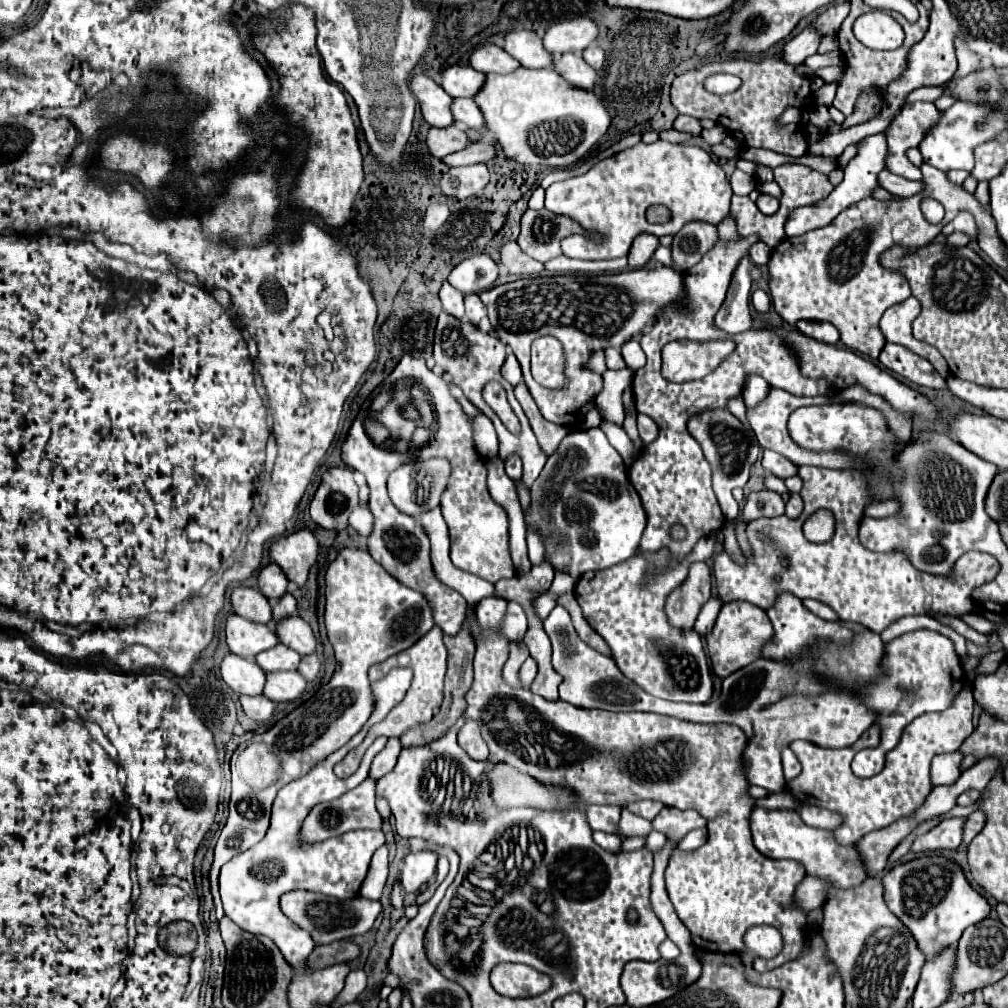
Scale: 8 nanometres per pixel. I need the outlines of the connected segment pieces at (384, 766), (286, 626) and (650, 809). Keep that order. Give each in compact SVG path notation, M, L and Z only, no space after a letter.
M395 737L389 739L387 745L385 745L385 749L383 749L381 753L375 755L375 759L373 759L373 763L371 763L369 777L373 777L373 779L377 781L377 779L383 777L385 773L389 773L389 771L395 767L395 763L397 763L399 751L401 751L401 743L399 743L399 739L395 739Z
M299 615L283 617L279 623L275 623L275 635L283 645L295 649L299 655L315 653L315 647L317 647L315 635L309 623L305 623Z
M635 801L627 809L631 809L633 813L637 813L643 819L653 821L657 817L657 813L663 809L663 803L659 803L659 801Z

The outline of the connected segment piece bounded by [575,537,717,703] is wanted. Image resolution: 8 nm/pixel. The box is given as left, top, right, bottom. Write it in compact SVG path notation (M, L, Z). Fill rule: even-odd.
M715 537L699 539L693 551L671 569L665 569L667 549L661 549L655 555L639 553L619 565L585 573L575 585L575 597L587 623L607 641L621 673L653 697L687 703L707 703L711 699L713 679L705 659L703 639L693 629L669 625L665 599L687 579L691 563L707 561L715 553L715 543ZM653 565L663 571L655 579L645 581L645 573Z

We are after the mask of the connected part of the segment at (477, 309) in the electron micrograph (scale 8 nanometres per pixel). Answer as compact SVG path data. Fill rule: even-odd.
M465 295L465 319L471 321L473 325L479 325L479 321L487 315L485 305L481 303L479 295Z

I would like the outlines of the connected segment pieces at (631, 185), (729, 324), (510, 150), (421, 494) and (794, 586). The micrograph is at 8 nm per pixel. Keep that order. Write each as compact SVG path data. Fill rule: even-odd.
M655 141L651 145L637 143L613 157L607 157L593 165L585 175L553 183L545 195L545 207L553 213L567 215L575 219L585 231L601 235L601 241L591 241L585 235L569 235L561 241L563 255L573 259L615 259L625 257L633 239L639 233L675 235L685 223L693 219L703 219L709 223L719 223L729 213L731 187L727 175L719 163L715 163L709 153L697 145L673 145L667 141ZM653 147L659 147L653 157ZM661 147L665 155L661 157ZM667 147L669 157L667 157ZM649 205L667 205L673 213L671 221L663 225L649 225L645 221L645 211Z
M743 257L737 271L733 273L727 297L725 297L719 313L715 315L717 327L727 333L741 333L741 331L751 329L753 317L751 317L751 309L749 309L751 291L749 269L751 269L751 261L749 261L749 257Z
M519 67L507 75L487 73L483 87L473 99L505 157L523 165L569 167L581 159L611 125L605 105L593 91L567 85L553 69Z
M435 457L435 459L427 459L427 461L417 459L417 461L411 461L411 463L405 463L399 469L395 469L387 479L389 497L399 511L415 517L423 511L439 507L439 499L441 499L443 491L447 489L449 475L451 475L451 465L447 463L447 459Z
M799 467L797 475L803 479L803 489L801 489L801 499L805 503L805 509L799 519L789 519L785 515L773 517L773 519L757 519L747 525L747 535L749 543L753 547L753 557L747 557L747 565L741 567L731 561L725 550L714 556L713 571L717 579L717 593L719 597L729 603L729 601L749 601L761 609L769 609L771 603L775 601L777 593L789 591L797 595L799 599L815 599L821 603L827 603L841 621L853 621L859 623L875 633L881 633L889 623L907 617L907 615L927 615L927 613L945 613L959 617L959 613L969 613L975 611L977 605L973 603L973 589L991 581L999 573L999 561L993 555L979 553L979 551L969 551L965 553L955 565L951 577L943 575L929 575L921 573L913 565L909 565L907 557L903 553L873 553L865 549L859 543L857 529L863 519L863 509L867 503L871 503L869 491L867 491L867 481L861 471L843 471L843 469L821 469L821 467ZM819 509L827 509L835 517L835 533L831 541L827 543L811 543L803 537L803 523L807 521L809 515L813 515ZM759 535L769 537L769 543L759 539ZM781 557L787 557L789 563L783 565ZM775 575L781 575L781 581L775 581Z

